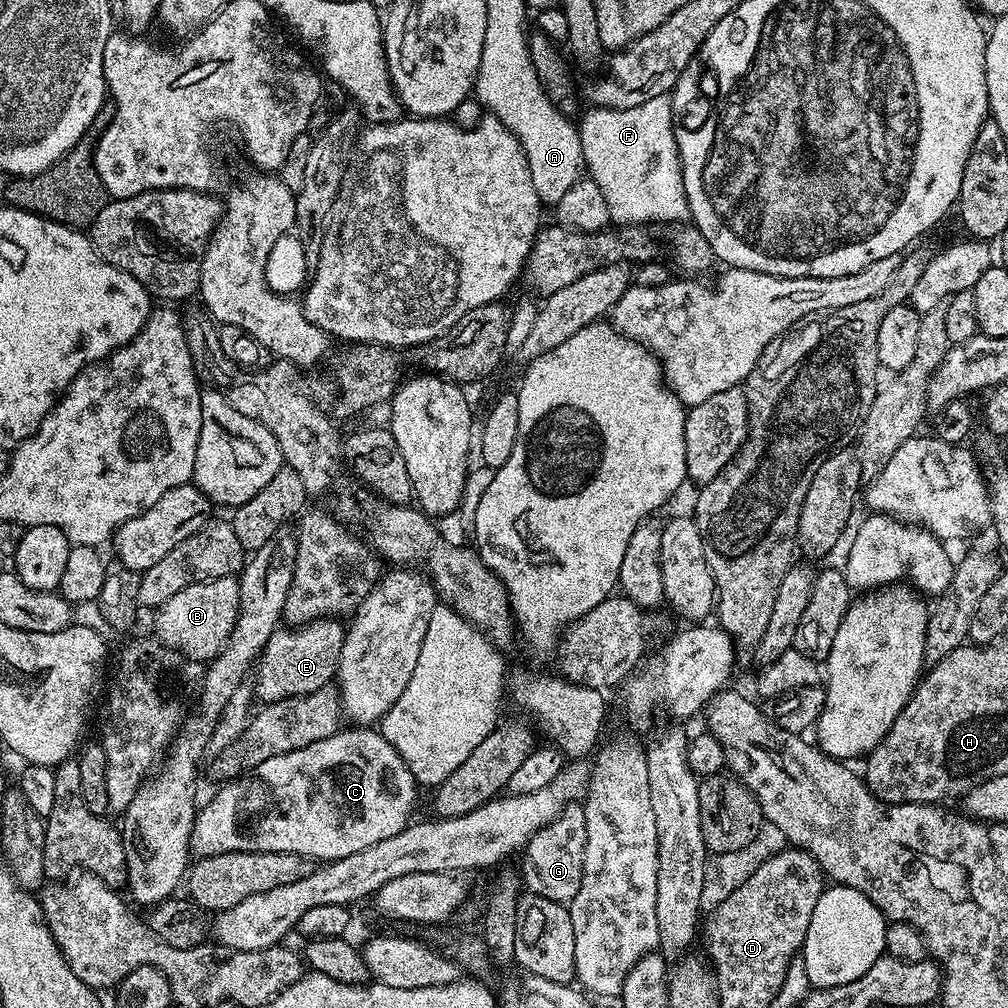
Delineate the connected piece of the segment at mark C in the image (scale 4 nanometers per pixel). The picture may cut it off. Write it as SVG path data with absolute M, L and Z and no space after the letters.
M348 726L302 750L266 758L247 774L217 788L216 797L197 811L192 827L190 852L196 858L231 852L285 852L317 862L346 858L346 854L358 854L374 842L394 838L408 827L418 791L402 754L372 726Z

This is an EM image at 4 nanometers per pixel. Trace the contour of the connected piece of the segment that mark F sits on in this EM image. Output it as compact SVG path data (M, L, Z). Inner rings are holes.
M659 96L658 98L650 98L650 102L646 102L642 106L630 106L629 108L593 107L588 111L592 112L585 114L584 124L582 123L582 127L580 128L580 155L587 175L602 190L602 198L606 198L606 206L610 210L612 220L620 226L648 224L649 222L656 226L663 226L665 224L687 221L690 213L688 211L688 199L684 193L684 183L682 182L682 170L680 169L680 155L678 154L678 146L676 145L676 135L674 134L674 126L672 125L671 99L668 96Z

